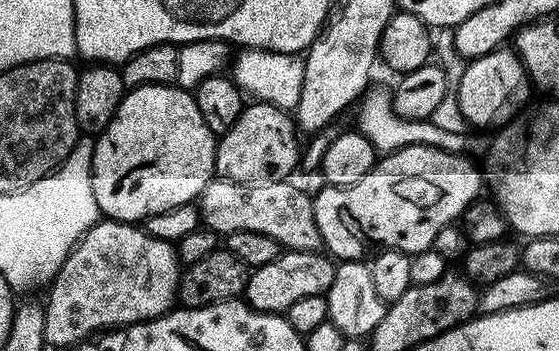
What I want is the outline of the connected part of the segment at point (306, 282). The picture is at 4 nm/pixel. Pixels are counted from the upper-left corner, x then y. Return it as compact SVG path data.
M286 250L279 253L276 260L253 267L249 271L244 301L259 314L282 314L303 296L325 294L326 289L332 284L334 267L335 263L325 253Z

